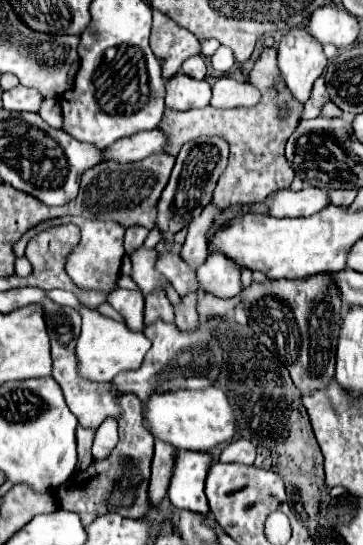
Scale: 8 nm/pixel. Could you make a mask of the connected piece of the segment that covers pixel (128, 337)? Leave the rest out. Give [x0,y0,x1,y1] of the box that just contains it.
[76,307,150,383]

